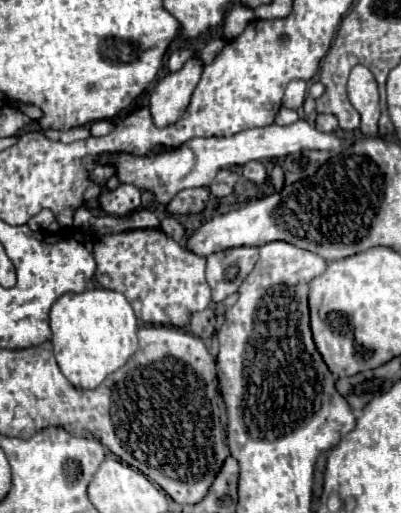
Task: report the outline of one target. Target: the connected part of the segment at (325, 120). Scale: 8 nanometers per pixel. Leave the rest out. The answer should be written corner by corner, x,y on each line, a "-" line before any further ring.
318,115
316,117
316,127
320,131
326,131
326,133
332,133
338,129
338,119
334,115

